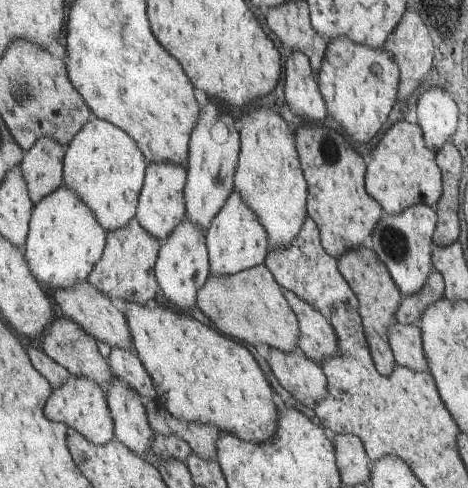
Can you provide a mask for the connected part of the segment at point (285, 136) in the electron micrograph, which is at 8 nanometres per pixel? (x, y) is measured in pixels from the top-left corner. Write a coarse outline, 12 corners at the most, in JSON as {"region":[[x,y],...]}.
{"region":[[271,104],[243,114],[235,189],[271,252],[309,215],[296,135]]}

